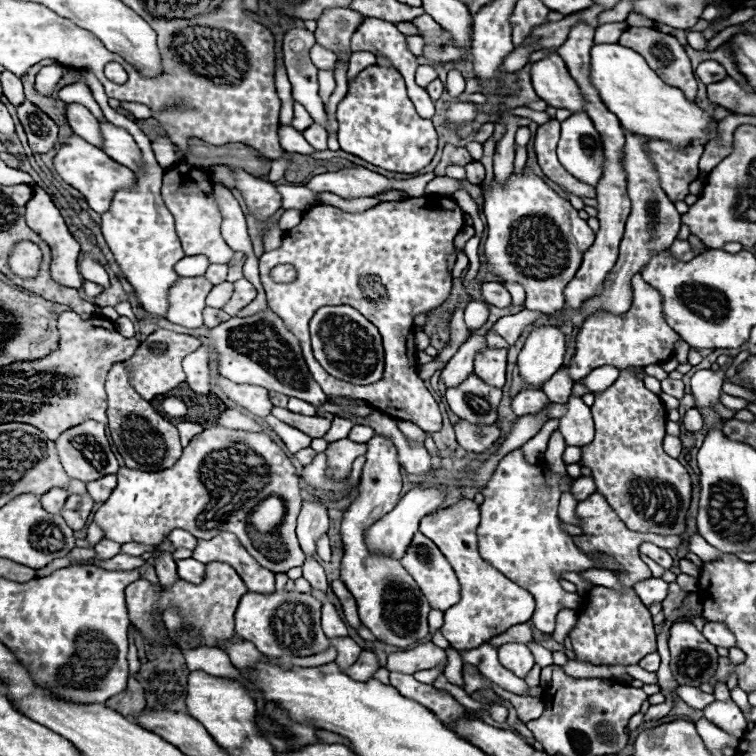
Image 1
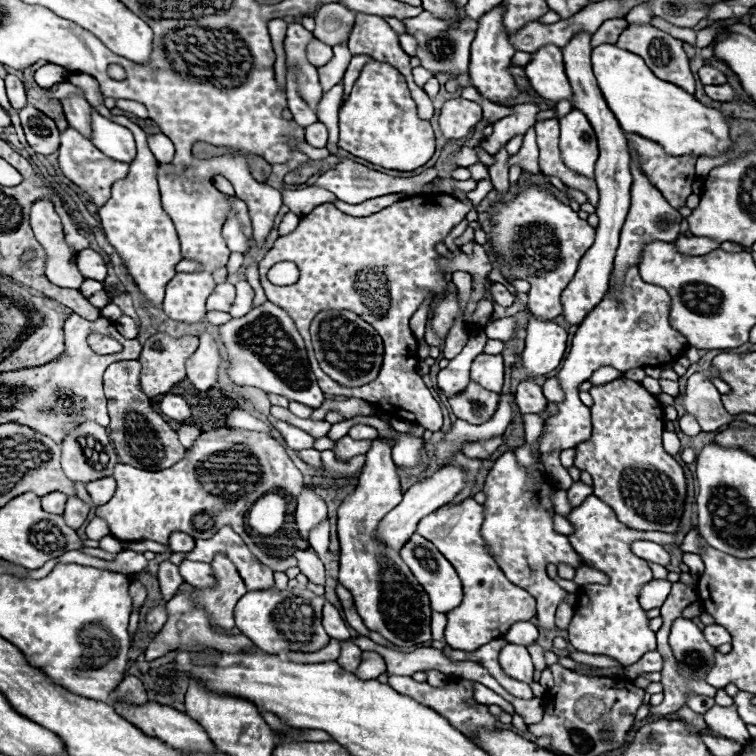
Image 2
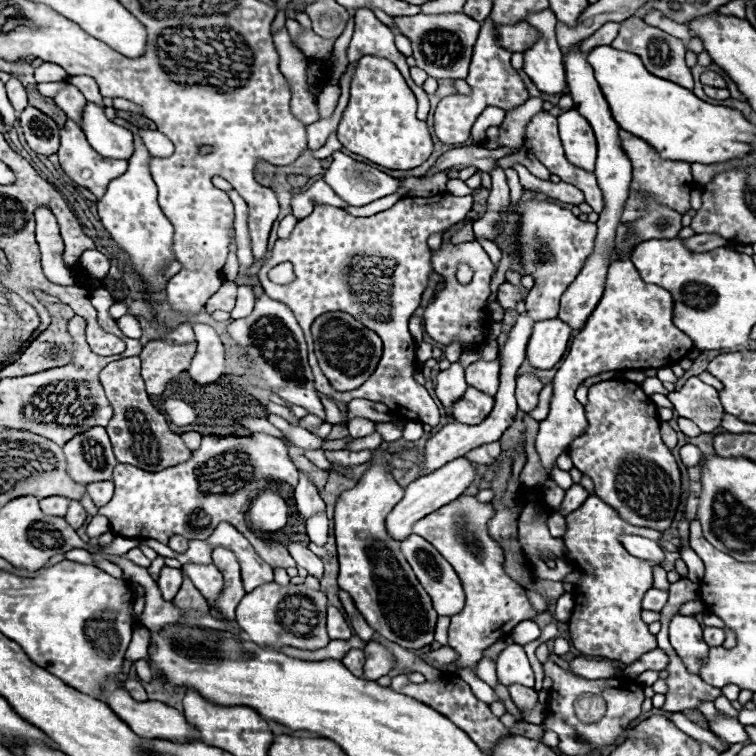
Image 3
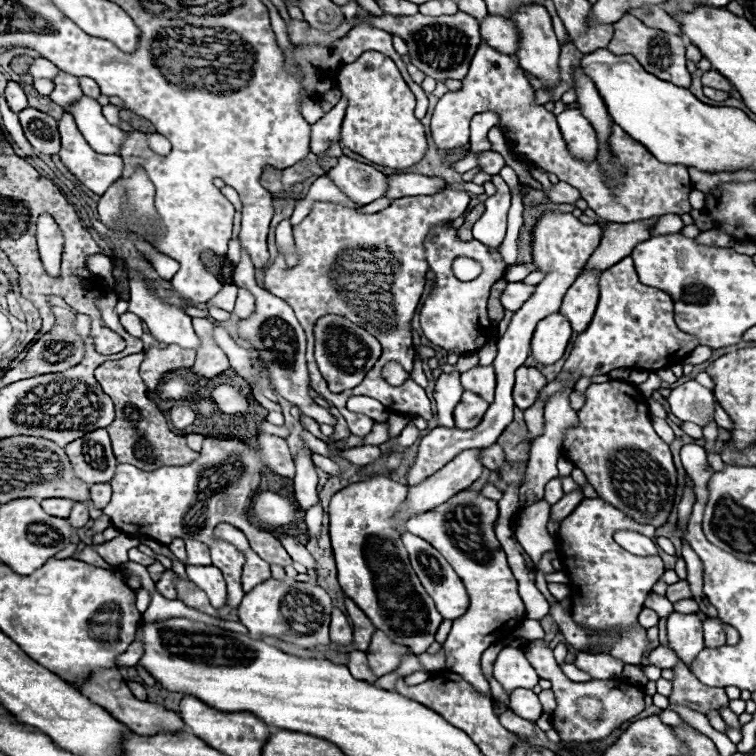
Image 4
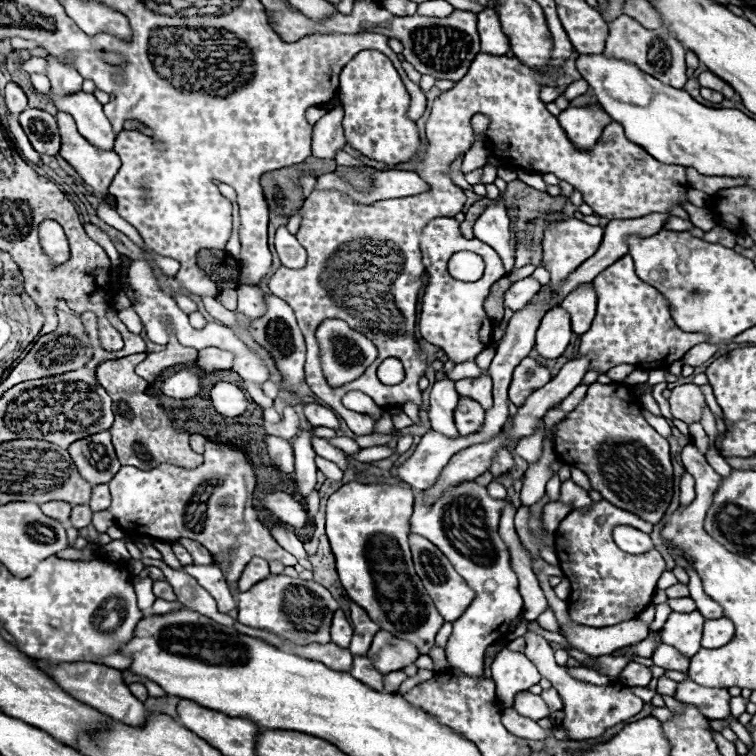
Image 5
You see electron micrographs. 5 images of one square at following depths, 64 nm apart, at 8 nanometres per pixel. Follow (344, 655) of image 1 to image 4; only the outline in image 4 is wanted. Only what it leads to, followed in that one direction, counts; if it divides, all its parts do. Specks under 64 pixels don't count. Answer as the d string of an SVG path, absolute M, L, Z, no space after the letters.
M352 650L350 656L348 656L348 664L346 664L352 672L354 678L358 680L366 680L366 682L376 682L376 676L370 672L368 668L368 662L366 662L366 654L360 652L360 650Z

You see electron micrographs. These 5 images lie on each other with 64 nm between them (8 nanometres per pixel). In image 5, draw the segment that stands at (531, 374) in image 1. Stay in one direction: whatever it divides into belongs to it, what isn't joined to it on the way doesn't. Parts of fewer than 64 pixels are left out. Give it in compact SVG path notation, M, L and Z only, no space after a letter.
M556 306L554 310L550 310L542 322L540 328L536 332L536 352L546 358L546 360L556 360L564 354L568 342L570 342L572 330L570 330L570 314Z

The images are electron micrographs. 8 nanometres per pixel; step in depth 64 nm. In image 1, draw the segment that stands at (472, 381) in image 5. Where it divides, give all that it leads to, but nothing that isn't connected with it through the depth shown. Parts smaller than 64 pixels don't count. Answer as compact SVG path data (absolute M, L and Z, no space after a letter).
M484 348L474 356L474 374L488 382L490 386L502 388L506 372L506 350L504 348Z

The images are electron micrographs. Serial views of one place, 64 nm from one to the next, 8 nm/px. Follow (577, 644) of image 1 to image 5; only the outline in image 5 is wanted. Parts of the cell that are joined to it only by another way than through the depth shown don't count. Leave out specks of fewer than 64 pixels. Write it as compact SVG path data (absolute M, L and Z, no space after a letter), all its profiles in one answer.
M600 500L590 504L588 510L572 510L556 530L556 550L564 576L572 584L568 598L568 610L572 622L602 628L618 622L634 620L650 604L656 590L656 582L664 572L664 558L652 550L646 554L628 554L620 550L612 540L614 526L634 526L642 532L652 532L652 524L616 508L614 504Z

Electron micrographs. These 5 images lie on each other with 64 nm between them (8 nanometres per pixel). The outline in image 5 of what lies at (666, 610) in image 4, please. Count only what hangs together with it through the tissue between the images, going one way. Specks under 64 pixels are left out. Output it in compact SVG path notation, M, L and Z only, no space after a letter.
M662 602L662 604L654 604L654 608L656 608L656 620L652 622L652 626L650 626L650 630L654 630L654 632L658 632L662 626L664 626L664 622L666 622L666 618L668 618L668 614L672 612L672 608L668 606L668 602Z

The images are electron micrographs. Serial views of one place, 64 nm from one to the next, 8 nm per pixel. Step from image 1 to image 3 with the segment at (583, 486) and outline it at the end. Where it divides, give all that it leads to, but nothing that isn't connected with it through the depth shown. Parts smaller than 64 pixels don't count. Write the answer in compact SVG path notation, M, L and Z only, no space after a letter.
M574 484L570 490L566 490L566 498L564 498L564 504L562 504L562 508L558 510L560 514L570 514L570 512L574 512L586 498L588 498L590 494L580 486L580 484Z

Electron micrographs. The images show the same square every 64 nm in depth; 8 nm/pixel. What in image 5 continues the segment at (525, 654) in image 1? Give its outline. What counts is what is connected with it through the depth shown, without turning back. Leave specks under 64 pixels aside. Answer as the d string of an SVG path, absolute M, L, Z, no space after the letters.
M508 648L496 654L492 662L492 678L498 686L498 698L504 708L512 706L512 700L520 690L528 690L540 682L534 664L522 652L512 652Z

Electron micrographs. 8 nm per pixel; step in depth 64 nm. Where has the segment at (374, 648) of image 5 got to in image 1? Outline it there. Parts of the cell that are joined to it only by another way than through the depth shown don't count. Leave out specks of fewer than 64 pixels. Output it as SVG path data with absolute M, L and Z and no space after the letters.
M364 650L364 652L360 654L360 658L358 658L350 668L346 668L344 672L346 672L350 678L354 678L354 680L370 680L372 674L374 674L378 668L380 668L380 664L378 664L376 654Z

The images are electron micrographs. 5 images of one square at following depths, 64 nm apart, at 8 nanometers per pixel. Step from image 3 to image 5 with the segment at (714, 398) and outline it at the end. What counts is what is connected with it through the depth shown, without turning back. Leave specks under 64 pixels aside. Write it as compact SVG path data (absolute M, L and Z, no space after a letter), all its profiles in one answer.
M682 384L672 390L672 396L670 396L672 416L678 420L684 420L686 424L700 422L704 404L706 404L706 398L700 386L696 384Z

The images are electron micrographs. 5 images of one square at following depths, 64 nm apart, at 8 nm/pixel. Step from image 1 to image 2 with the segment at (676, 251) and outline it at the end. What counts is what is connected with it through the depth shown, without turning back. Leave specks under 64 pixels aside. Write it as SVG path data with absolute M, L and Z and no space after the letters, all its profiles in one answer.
M680 236L674 242L674 246L680 254L686 254L686 256L702 256L702 254L714 250L714 248L720 248L718 242L714 242L710 238L698 238L698 236L690 236L690 238Z

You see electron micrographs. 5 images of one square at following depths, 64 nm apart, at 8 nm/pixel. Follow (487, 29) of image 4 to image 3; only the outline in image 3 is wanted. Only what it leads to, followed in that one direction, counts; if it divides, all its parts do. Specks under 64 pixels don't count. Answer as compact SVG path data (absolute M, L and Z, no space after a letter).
M520 22L516 26L496 24L496 28L498 28L500 44L510 52L526 52L528 46L534 46L534 42L540 38L540 32L526 22Z

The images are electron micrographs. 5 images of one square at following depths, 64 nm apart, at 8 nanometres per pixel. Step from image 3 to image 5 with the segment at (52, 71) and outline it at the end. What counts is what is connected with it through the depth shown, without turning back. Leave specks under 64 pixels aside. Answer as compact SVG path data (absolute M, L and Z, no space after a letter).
M30 58L22 64L22 68L30 74L46 74L46 58Z

